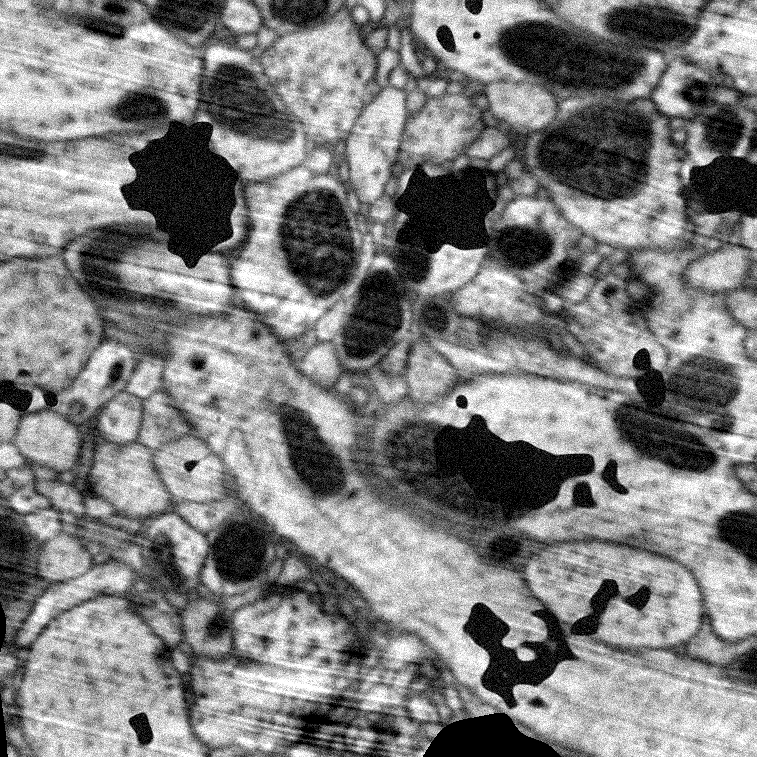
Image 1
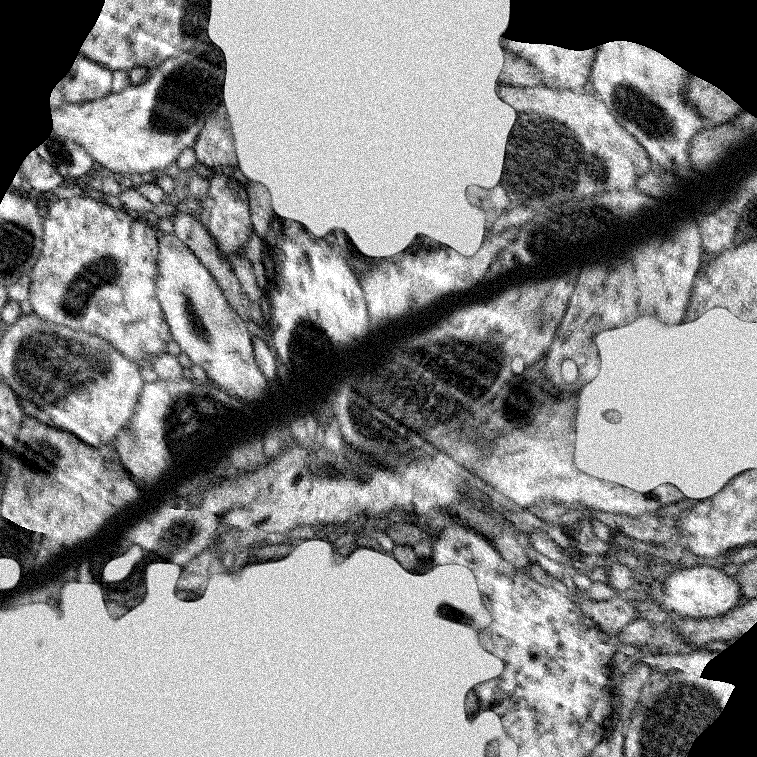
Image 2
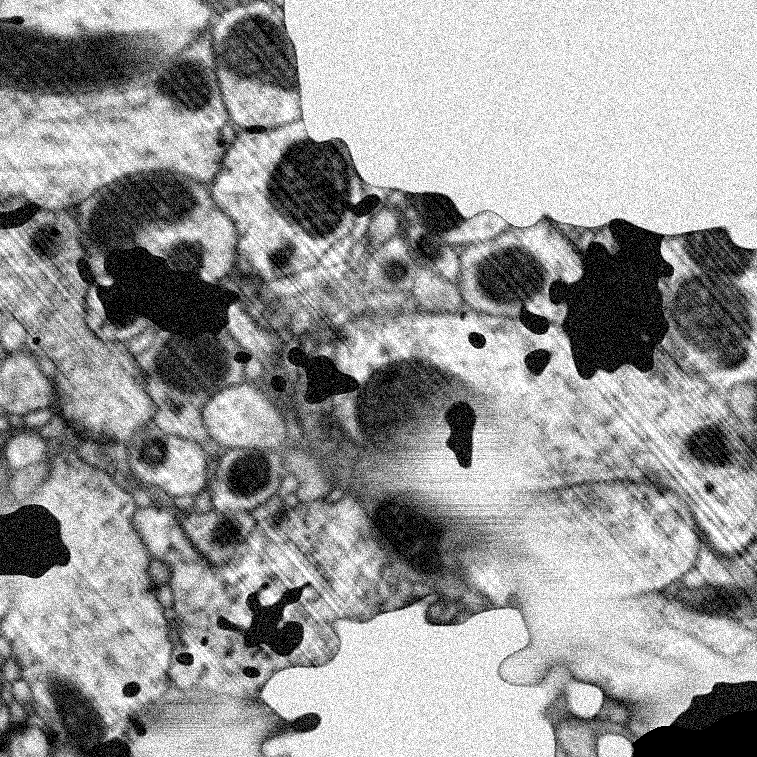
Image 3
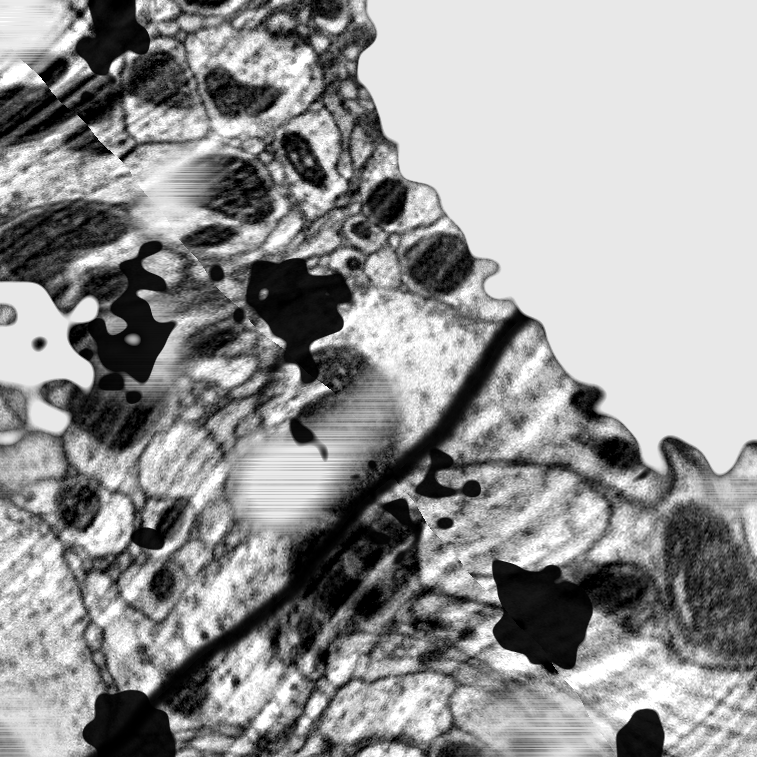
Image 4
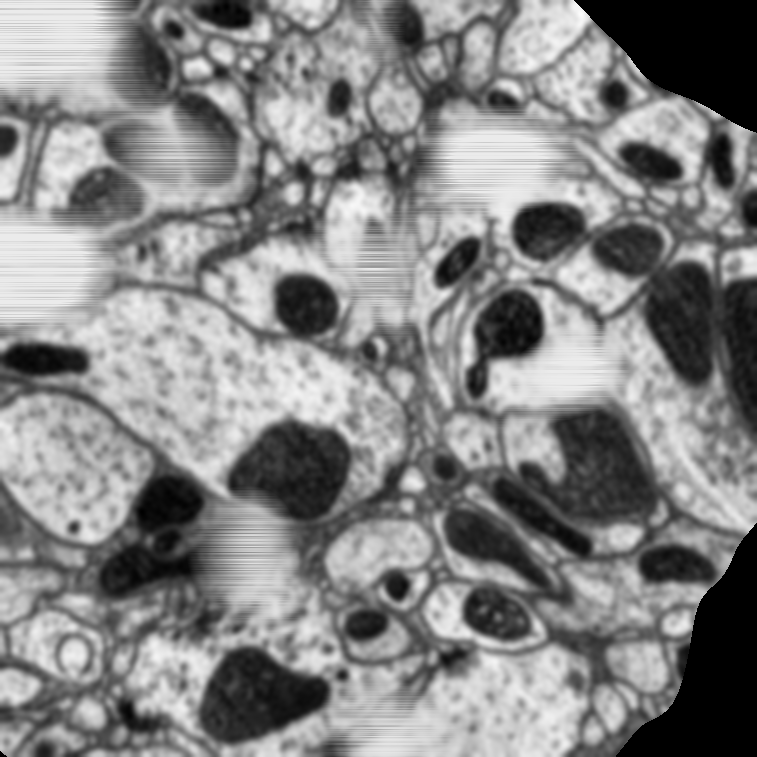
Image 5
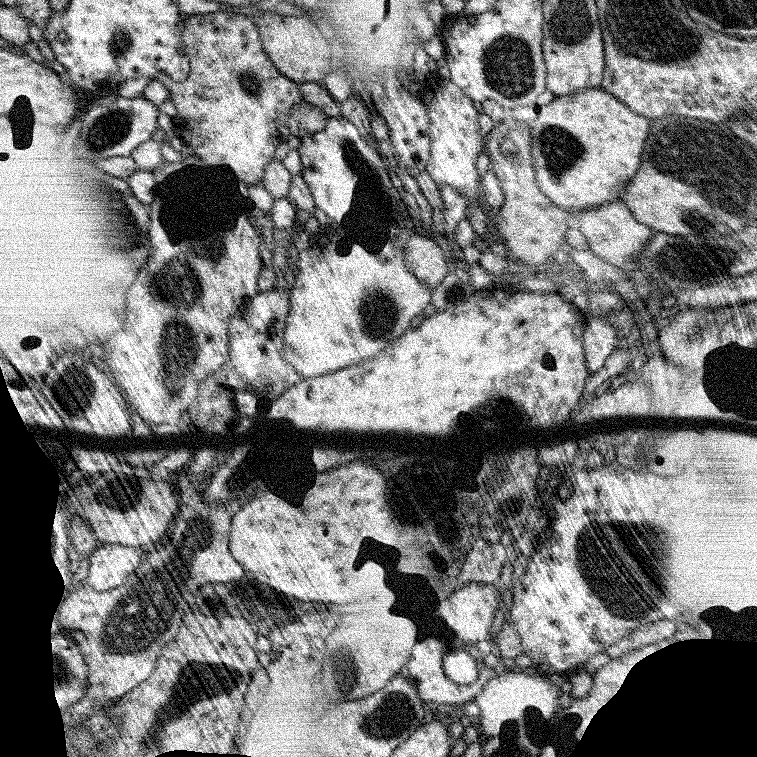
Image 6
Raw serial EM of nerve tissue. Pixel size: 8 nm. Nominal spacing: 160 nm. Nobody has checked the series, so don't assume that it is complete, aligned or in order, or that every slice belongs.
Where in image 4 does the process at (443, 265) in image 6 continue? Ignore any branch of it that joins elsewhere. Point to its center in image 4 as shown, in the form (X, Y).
(382, 266)

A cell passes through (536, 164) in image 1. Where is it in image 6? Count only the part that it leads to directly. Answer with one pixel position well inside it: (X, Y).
(232, 104)

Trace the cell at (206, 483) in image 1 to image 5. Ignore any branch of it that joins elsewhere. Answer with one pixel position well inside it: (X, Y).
(360, 555)

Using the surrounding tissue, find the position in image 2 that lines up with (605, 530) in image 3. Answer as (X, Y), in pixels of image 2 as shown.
(619, 300)

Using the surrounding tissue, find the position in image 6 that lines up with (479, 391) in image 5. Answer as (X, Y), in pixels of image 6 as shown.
(591, 213)

